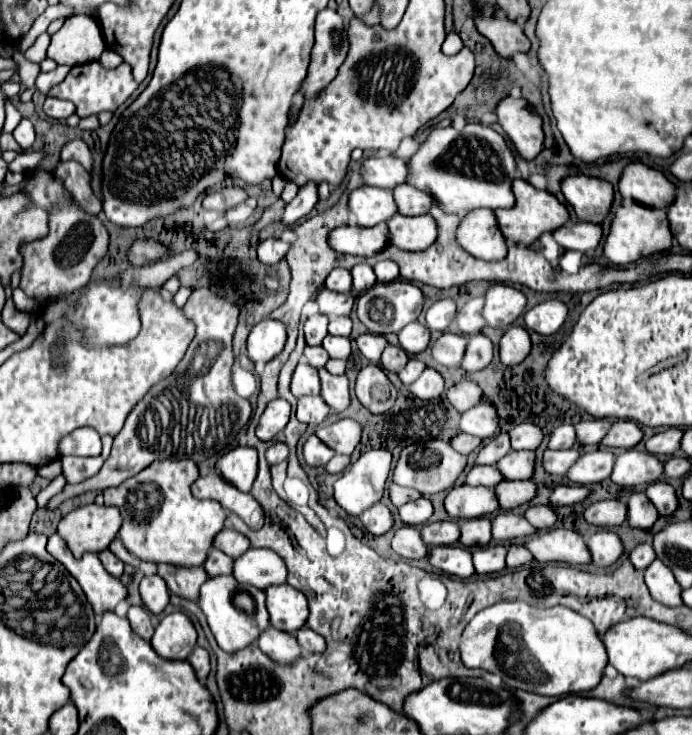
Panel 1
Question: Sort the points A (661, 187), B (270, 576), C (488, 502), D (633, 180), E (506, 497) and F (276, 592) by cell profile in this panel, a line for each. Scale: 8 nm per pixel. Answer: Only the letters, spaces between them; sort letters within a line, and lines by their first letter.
A D
B
C
E
F

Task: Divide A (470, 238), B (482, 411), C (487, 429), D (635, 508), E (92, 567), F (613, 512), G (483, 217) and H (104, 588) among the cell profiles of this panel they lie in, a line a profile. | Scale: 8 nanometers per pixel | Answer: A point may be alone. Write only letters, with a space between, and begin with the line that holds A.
A G
B C
D
E H
F

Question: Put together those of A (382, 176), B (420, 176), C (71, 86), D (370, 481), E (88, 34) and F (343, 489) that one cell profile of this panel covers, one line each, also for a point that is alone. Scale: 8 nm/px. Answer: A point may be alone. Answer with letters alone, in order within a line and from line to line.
A
B
C
D F
E

